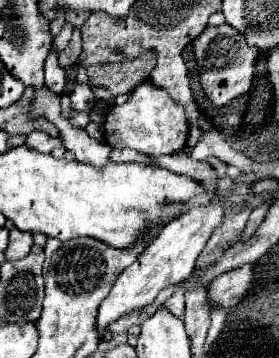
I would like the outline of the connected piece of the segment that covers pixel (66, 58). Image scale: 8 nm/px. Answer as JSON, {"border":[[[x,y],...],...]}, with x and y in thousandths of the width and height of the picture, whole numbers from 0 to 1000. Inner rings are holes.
{"border":[[[269,78],[247,123],[233,128],[233,140],[211,145],[211,184],[240,190],[240,184],[276,179],[283,173],[283,151],[290,151],[290,84]]]}

